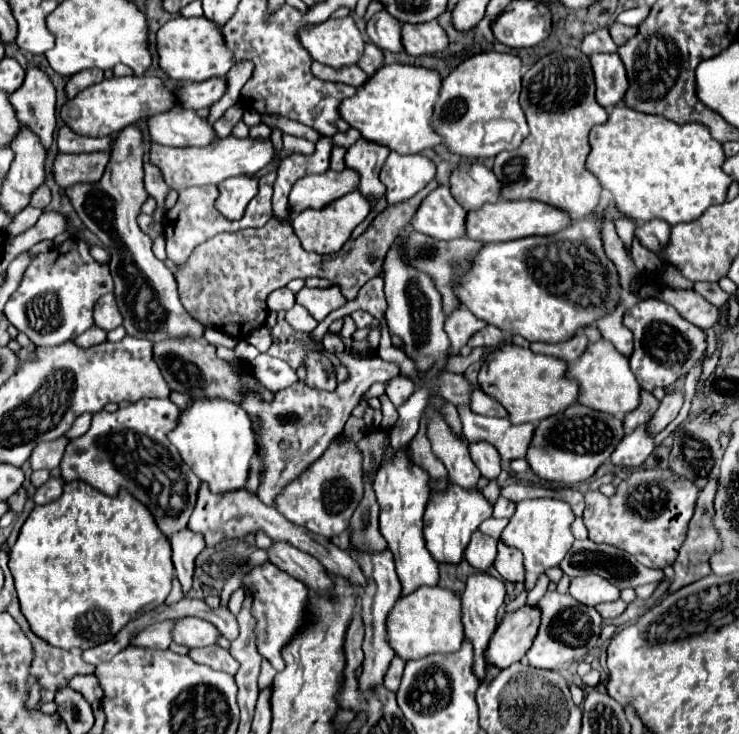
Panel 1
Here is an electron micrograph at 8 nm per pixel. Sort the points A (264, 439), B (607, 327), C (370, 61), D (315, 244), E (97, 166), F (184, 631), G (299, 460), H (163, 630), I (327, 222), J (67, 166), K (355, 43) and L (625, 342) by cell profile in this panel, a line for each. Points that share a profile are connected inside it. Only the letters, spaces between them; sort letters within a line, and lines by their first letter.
A G
B L
C
D I
E J
F
H
K

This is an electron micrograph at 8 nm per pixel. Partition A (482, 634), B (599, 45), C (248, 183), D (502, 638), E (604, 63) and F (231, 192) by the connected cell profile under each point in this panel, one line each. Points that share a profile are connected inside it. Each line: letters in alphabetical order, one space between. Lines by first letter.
A
B
C F
D
E

